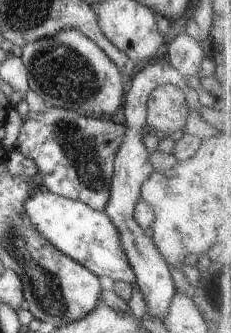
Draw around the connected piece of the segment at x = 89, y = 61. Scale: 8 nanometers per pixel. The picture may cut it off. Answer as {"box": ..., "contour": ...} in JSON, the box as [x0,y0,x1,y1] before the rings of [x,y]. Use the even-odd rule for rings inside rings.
{"box":[22,29,124,118],"contour":[[[63,29],[22,46],[22,59],[27,71],[31,91],[35,91],[49,107],[73,109],[82,115],[111,118],[115,110],[124,105],[123,78],[114,62],[90,38],[79,30]]]}

